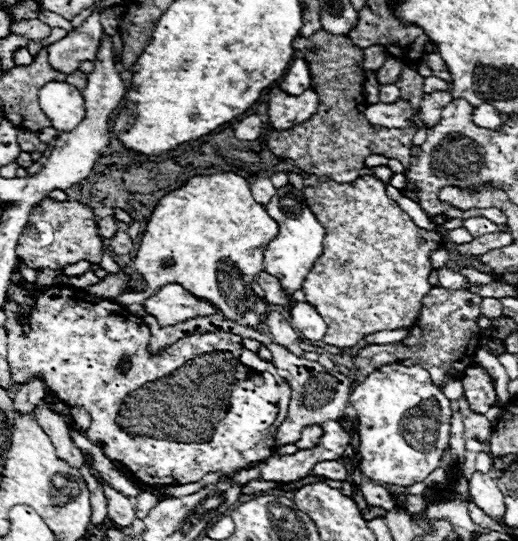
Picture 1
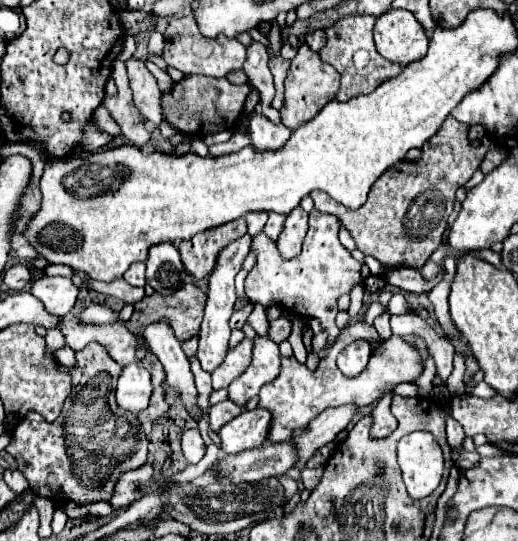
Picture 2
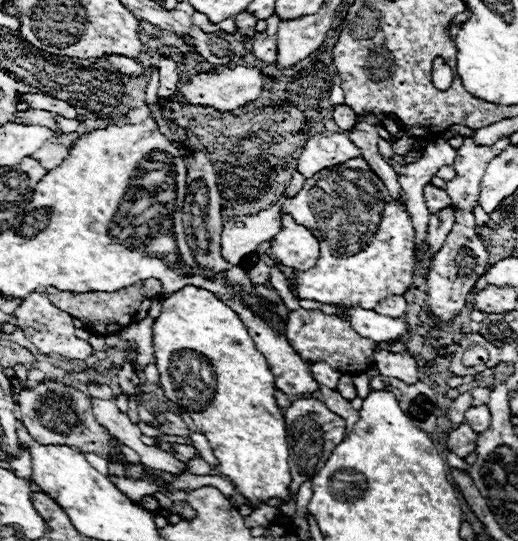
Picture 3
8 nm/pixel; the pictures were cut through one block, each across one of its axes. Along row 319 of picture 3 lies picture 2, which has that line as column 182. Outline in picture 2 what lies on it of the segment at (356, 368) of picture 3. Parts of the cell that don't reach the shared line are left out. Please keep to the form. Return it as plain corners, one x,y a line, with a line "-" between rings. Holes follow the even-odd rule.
186,284
182,286
178,292
170,294
170,296
162,296
162,294
152,294
152,296
144,296
140,302
134,304
134,314
130,318
130,324
128,324
128,330
136,334
138,342
142,344
144,338
138,334
138,328
140,326
146,326
150,322
156,322
160,318
168,318
174,332
176,332
176,338
178,340
188,340
192,336
198,334
200,330
200,322
202,322
202,312
204,312
204,302
206,302
206,294
202,290
198,290
194,284

